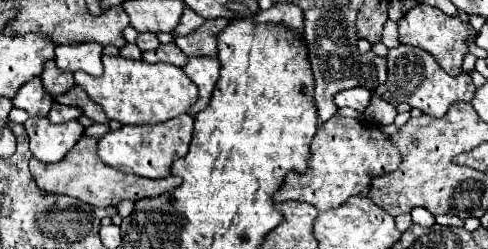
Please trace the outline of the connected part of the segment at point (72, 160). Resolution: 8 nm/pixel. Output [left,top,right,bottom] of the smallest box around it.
[30,136,180,206]

